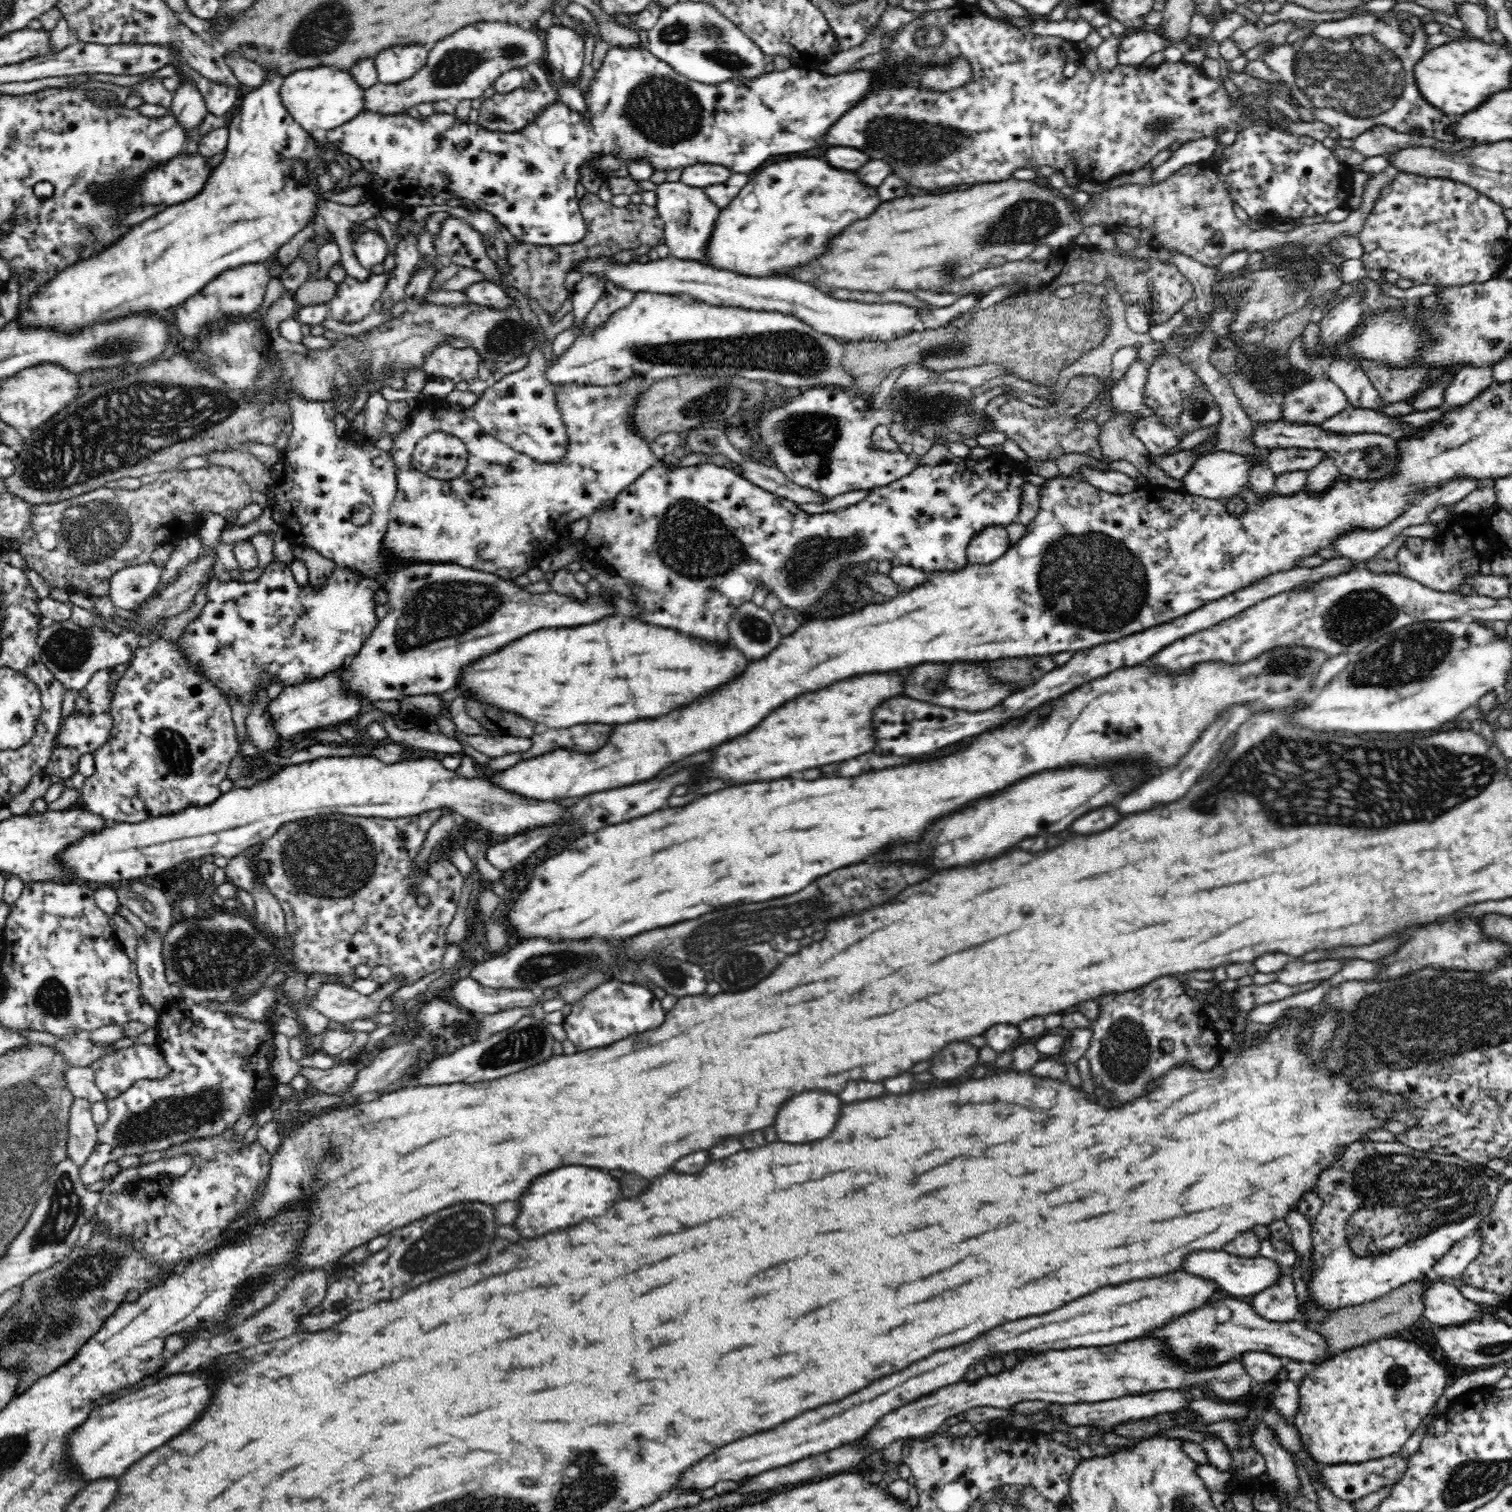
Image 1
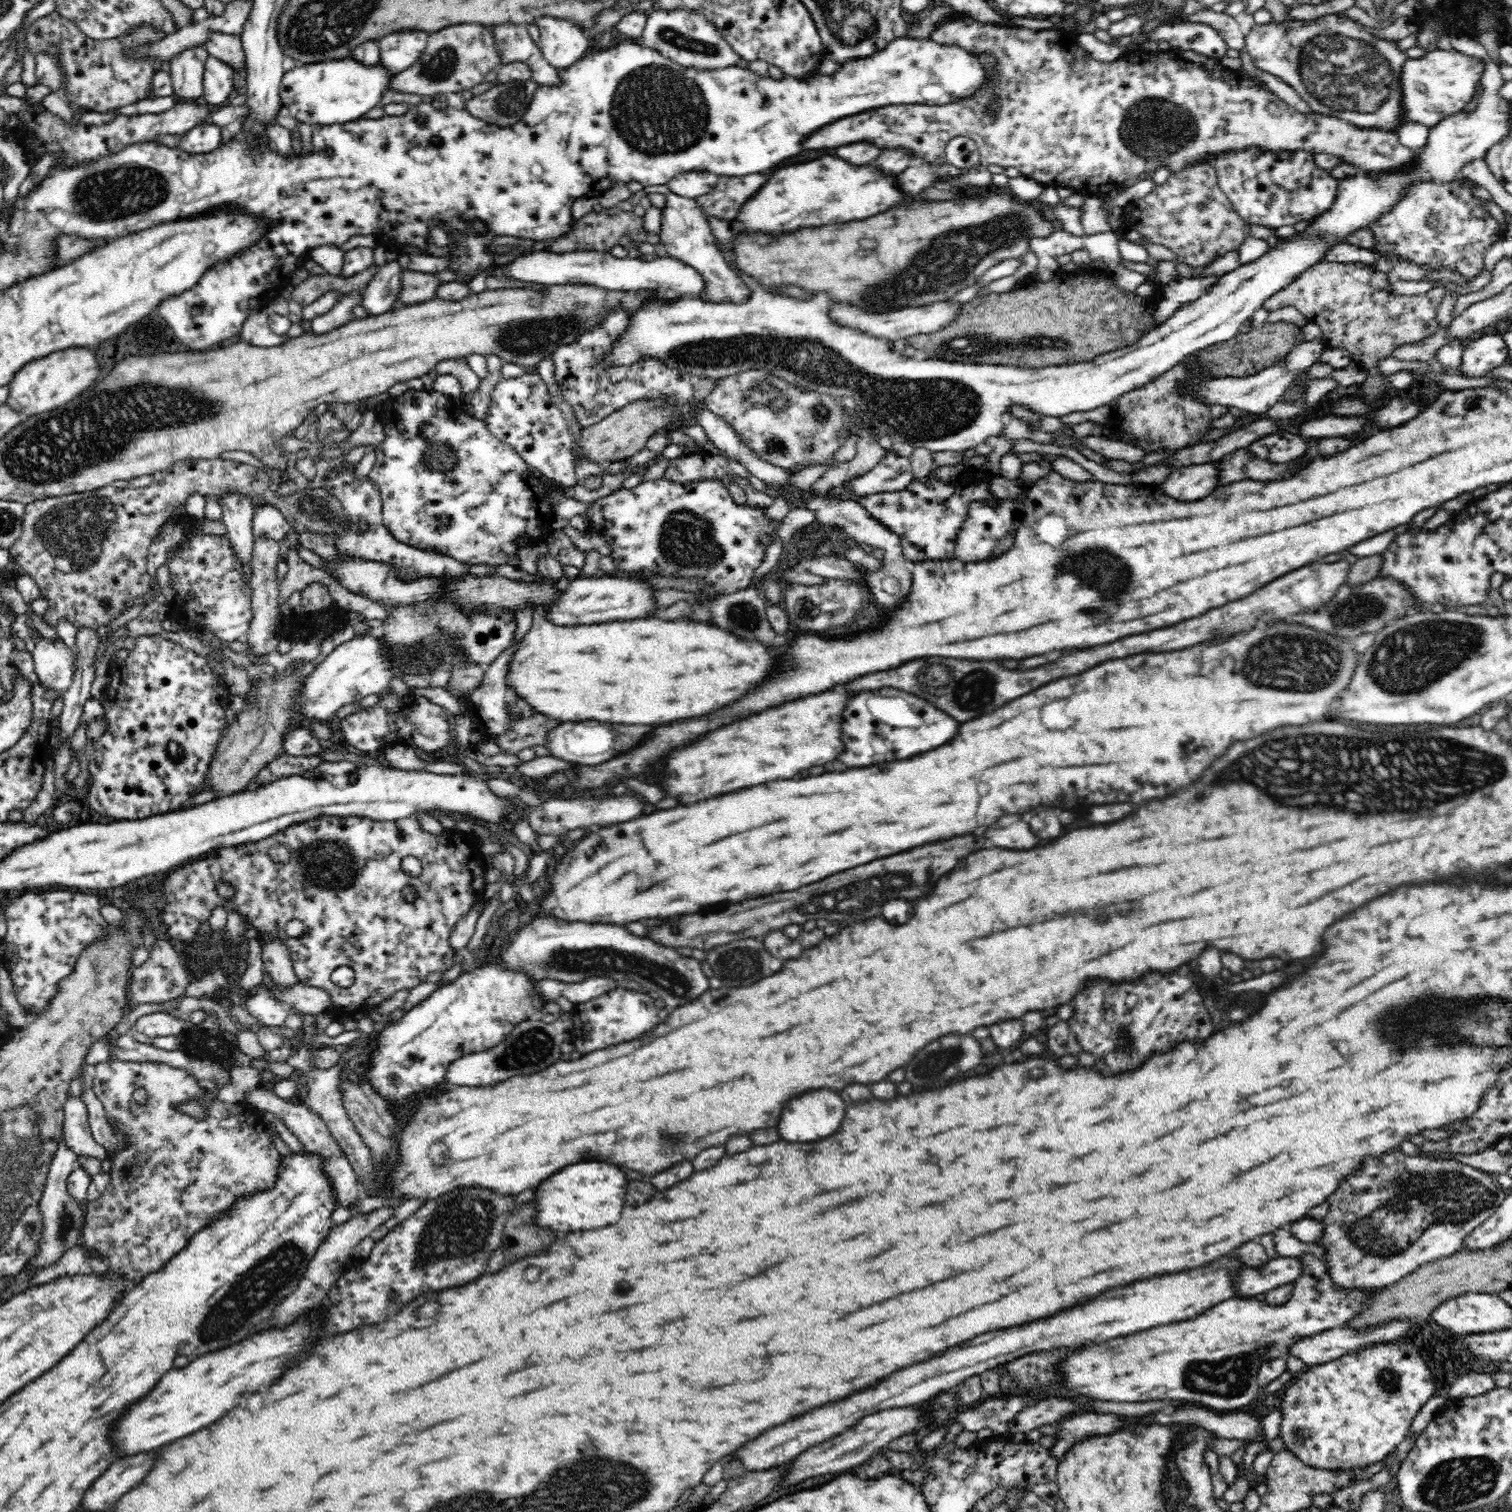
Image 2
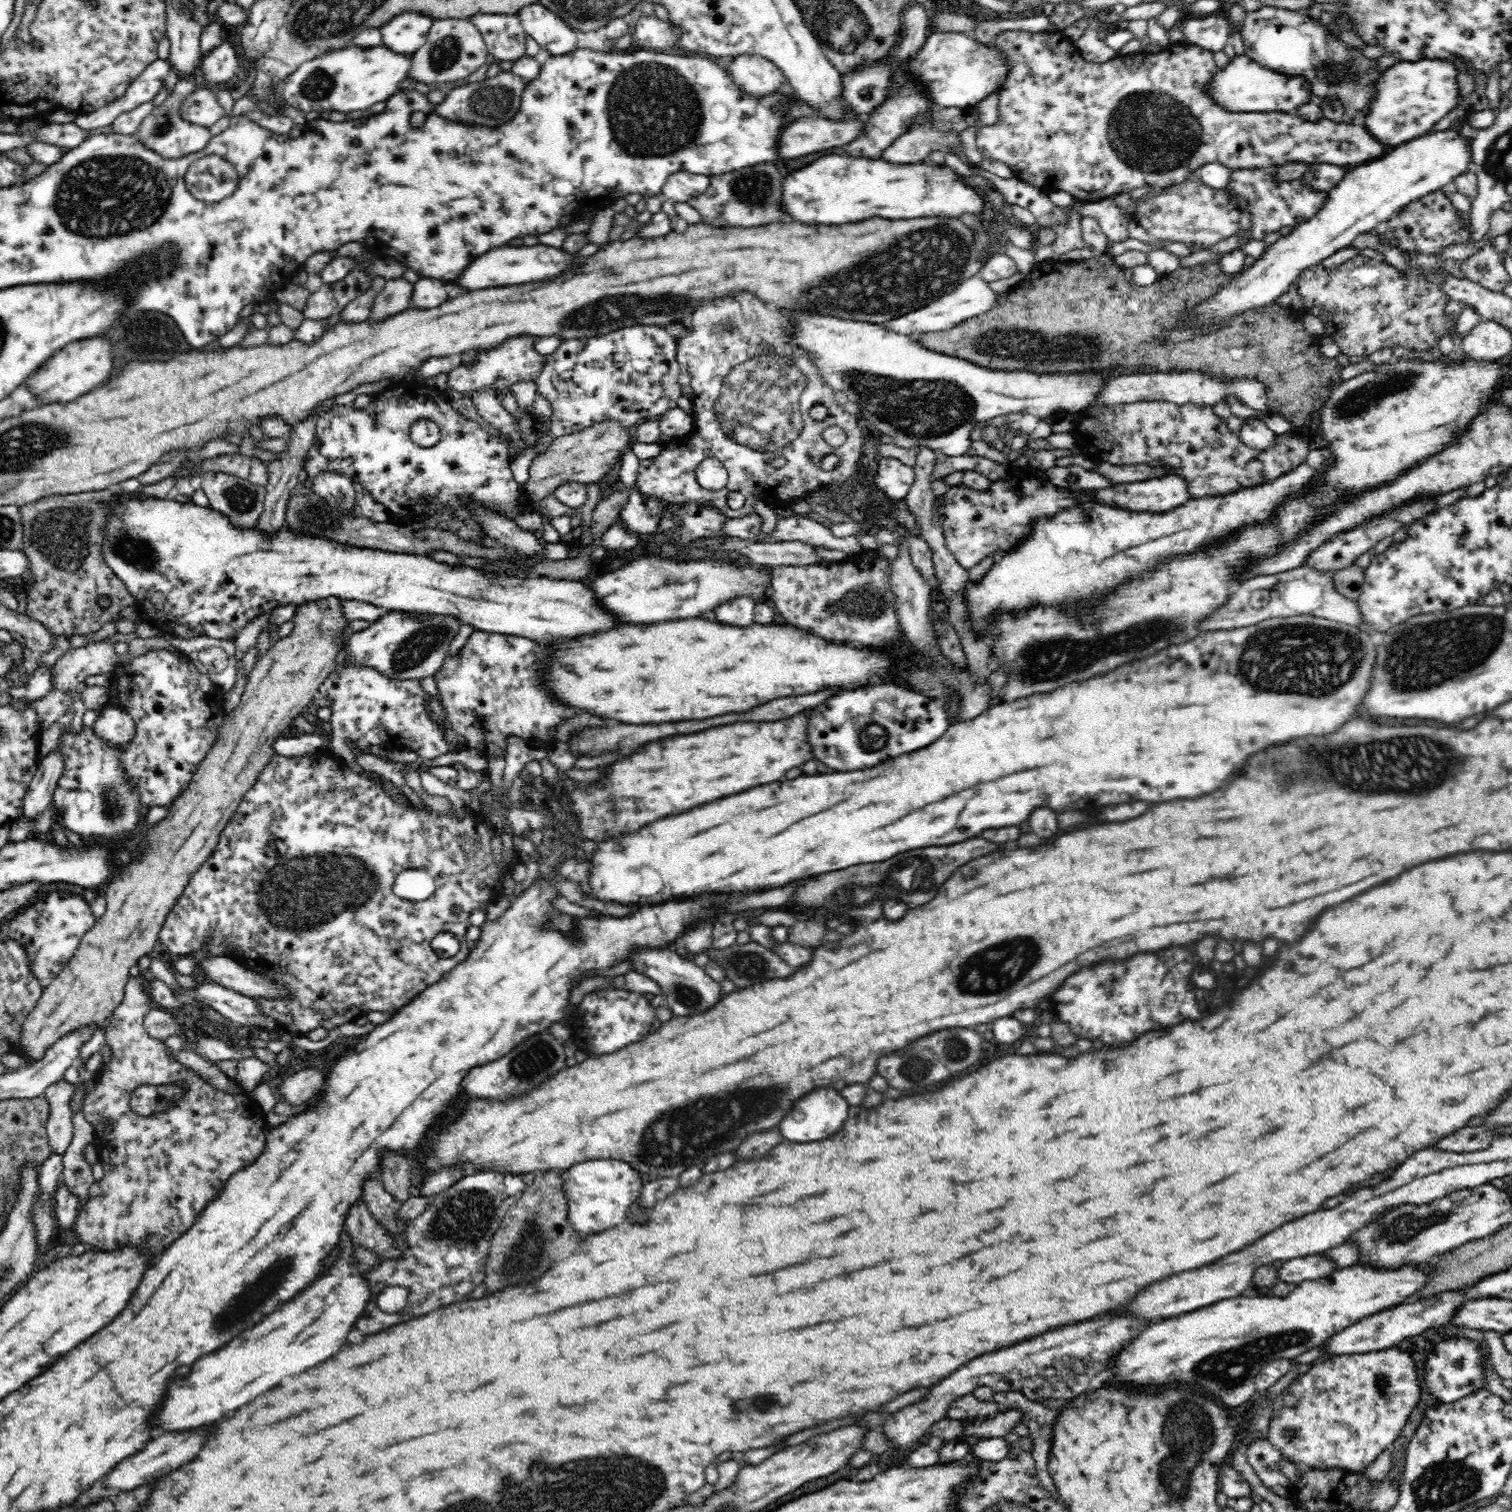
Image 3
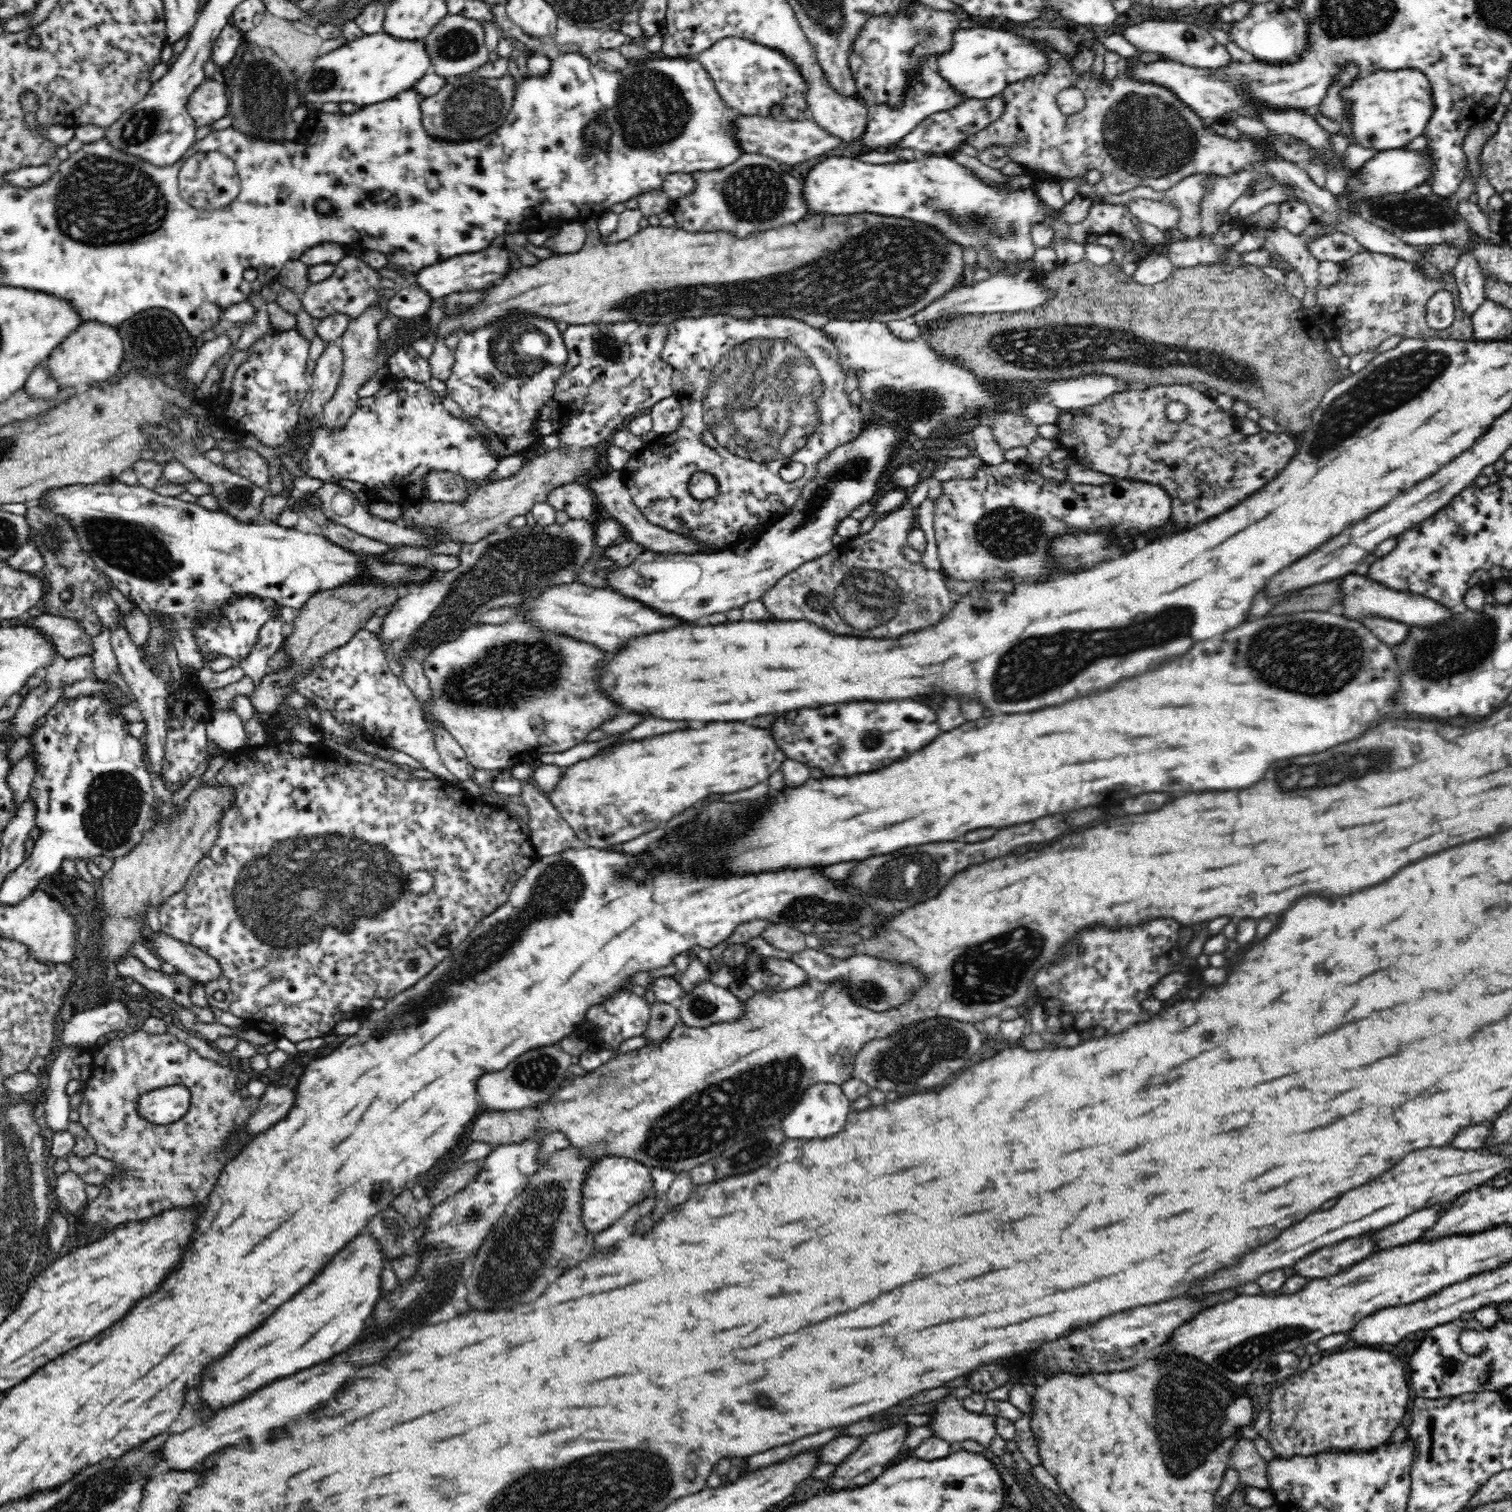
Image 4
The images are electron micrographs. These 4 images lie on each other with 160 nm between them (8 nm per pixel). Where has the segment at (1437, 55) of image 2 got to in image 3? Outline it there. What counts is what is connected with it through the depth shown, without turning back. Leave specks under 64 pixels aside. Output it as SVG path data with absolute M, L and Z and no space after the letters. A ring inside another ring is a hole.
M1420 59L1418 62L1398 61L1384 70L1376 80L1374 94L1368 104L1368 114L1360 123L1376 141L1394 148L1425 135L1436 122L1454 110L1456 98L1458 98L1458 83L1456 83L1456 67L1452 63L1428 59Z

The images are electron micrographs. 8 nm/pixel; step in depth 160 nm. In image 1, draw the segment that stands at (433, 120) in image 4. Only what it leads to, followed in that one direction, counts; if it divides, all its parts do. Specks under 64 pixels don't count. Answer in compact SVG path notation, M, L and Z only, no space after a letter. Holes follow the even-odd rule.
M530 62L524 69L532 76L537 82L536 88L516 88L506 92L506 94L495 93L491 97L484 99L481 102L481 106L478 109L478 120L484 128L492 130L494 132L516 132L522 130L528 122L532 122L536 118L536 114L552 104L552 102L558 102L558 95L556 95L556 89L552 87L550 81L546 78L544 68L539 67L539 63Z

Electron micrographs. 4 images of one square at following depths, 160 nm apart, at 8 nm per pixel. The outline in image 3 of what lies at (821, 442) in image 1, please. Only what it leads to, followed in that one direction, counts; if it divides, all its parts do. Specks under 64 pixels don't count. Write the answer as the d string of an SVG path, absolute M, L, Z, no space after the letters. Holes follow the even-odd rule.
M887 458L879 462L876 486L893 499L903 499L915 481L914 469L900 460Z

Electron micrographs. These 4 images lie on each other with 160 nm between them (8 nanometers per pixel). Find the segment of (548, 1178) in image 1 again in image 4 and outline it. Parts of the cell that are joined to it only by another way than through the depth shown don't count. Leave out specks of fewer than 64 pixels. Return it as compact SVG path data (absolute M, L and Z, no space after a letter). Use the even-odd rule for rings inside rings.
M604 1157L588 1172L584 1181L584 1198L582 1198L582 1223L584 1227L596 1234L611 1228L621 1216L636 1206L636 1202L646 1200L653 1194L651 1168L646 1164L625 1157Z

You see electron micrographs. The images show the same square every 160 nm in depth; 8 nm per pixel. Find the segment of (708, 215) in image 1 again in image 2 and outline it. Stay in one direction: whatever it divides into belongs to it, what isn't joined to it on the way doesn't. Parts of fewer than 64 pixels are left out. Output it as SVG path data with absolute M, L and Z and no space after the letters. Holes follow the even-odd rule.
M667 193L668 201L662 209L662 230L660 244L666 247L670 257L694 268L704 281L704 290L696 297L712 303L746 302L751 295L747 284L736 274L720 249L716 247L716 238L711 232L703 210L694 199L681 198L680 195Z

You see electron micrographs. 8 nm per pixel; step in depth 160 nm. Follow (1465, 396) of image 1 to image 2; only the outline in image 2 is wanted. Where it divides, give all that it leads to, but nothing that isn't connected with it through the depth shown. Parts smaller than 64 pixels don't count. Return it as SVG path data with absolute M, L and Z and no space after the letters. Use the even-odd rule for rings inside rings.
M1489 329L1482 337L1470 339L1462 354L1463 375L1487 376L1496 366L1502 366L1509 357L1508 347L1504 341L1504 334Z

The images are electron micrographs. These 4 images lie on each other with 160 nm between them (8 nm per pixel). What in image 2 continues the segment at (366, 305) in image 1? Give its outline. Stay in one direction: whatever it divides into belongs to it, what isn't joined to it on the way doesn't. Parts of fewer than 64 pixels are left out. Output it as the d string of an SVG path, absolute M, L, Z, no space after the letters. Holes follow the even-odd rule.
M352 292L352 294L342 297L341 301L336 303L332 310L310 320L312 333L314 335L326 334L344 323L350 322L350 320L355 318L350 312L352 312L354 306L360 304L360 300L361 292Z

